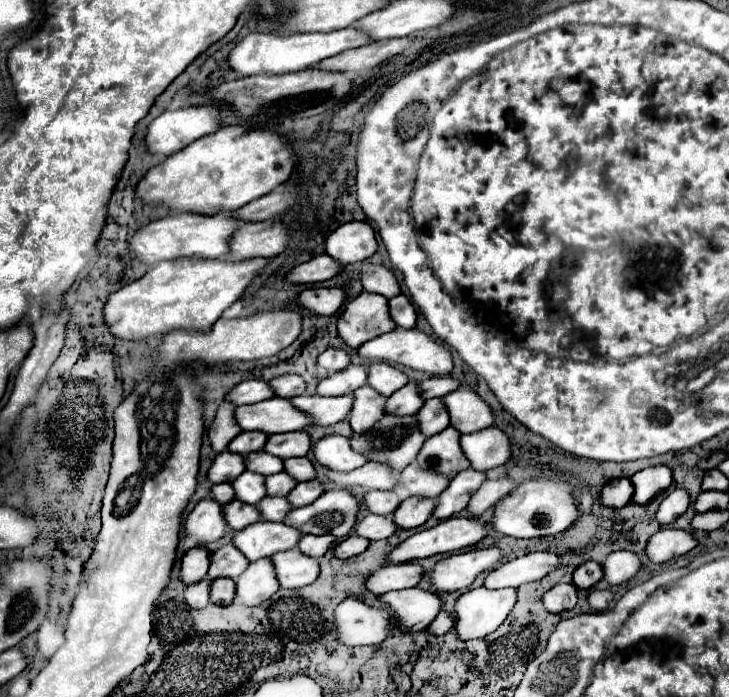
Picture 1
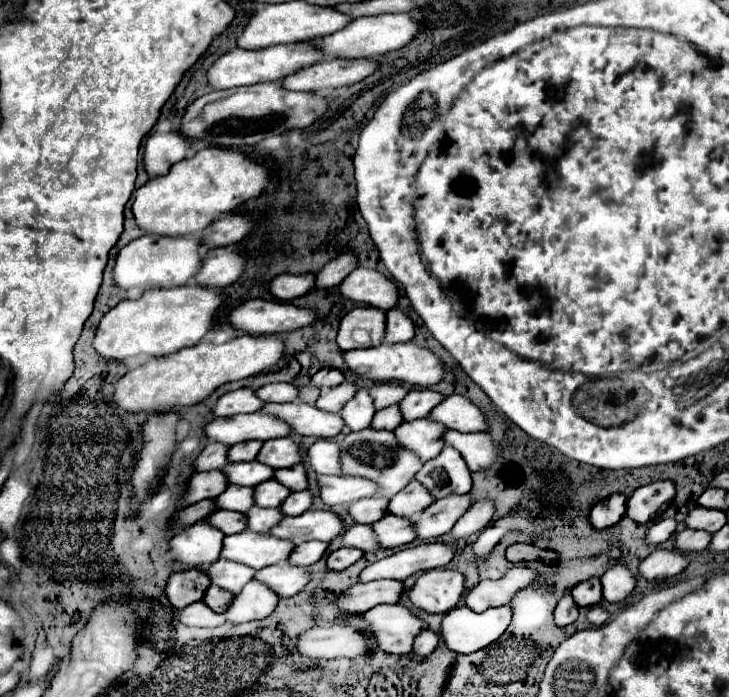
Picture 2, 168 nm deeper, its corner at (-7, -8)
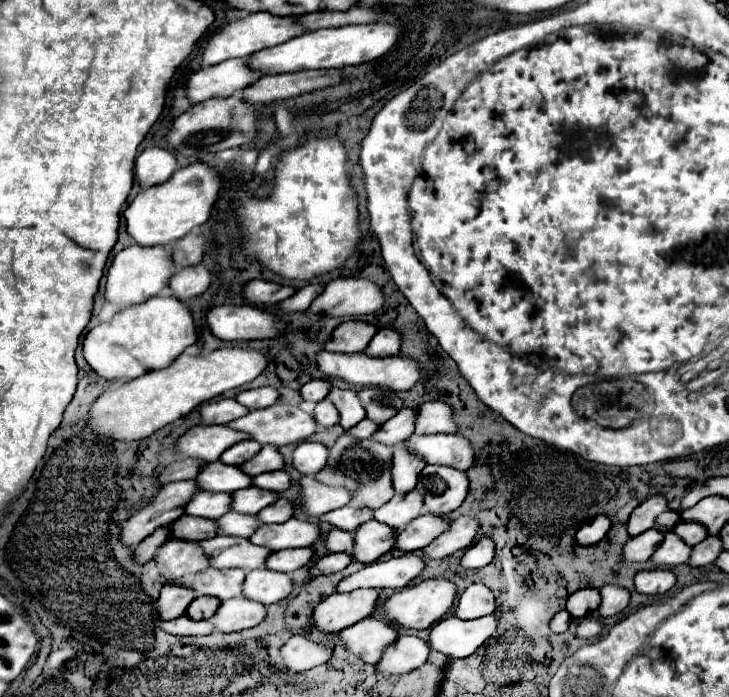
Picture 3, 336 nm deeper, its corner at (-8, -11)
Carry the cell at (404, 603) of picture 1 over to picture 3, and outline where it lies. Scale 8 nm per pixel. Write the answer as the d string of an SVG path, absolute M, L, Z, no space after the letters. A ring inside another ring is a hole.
M363 619L343 629L339 639L349 653L375 665L381 657L381 647L385 647L385 643L393 643L393 639L397 639L397 631L381 619Z

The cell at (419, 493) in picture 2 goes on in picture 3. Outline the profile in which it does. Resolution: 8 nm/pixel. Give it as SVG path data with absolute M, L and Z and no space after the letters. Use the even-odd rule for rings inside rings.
M417 491L409 493L409 495L395 495L393 499L389 499L389 503L385 503L383 507L379 507L375 511L375 519L389 525L391 529L405 529L409 521L413 521L415 517L421 515L421 495L417 495Z

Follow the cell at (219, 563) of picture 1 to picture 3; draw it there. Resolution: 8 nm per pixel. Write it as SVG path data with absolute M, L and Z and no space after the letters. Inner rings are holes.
M205 569L181 581L183 587L193 589L197 595L211 595L221 601L241 595L241 587L245 581L245 571L241 569Z

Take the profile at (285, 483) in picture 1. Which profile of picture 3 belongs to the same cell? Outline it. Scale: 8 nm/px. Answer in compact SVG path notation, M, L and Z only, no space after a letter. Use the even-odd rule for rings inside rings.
M247 487L231 493L231 509L237 513L257 513L261 507L273 503L277 499L277 493L257 489L257 487Z

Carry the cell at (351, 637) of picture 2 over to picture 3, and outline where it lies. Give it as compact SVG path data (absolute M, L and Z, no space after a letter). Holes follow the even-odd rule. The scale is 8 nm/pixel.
M293 635L283 647L281 647L281 661L289 671L307 671L317 665L313 663L327 663L329 661L329 651L325 647L305 639L305 635Z

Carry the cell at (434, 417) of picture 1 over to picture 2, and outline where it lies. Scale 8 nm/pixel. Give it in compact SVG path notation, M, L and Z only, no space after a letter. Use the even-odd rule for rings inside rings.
M420 418L400 424L394 434L404 444L404 448L416 452L422 462L436 458L444 448L444 424L434 422L432 418Z

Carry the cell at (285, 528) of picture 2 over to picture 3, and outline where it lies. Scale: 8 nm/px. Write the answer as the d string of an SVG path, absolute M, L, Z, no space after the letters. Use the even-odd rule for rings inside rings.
M289 519L287 523L281 525L269 525L269 527L259 527L249 541L255 545L263 545L271 551L281 551L281 549L295 549L295 547L311 547L319 537L319 527L307 521L299 519Z

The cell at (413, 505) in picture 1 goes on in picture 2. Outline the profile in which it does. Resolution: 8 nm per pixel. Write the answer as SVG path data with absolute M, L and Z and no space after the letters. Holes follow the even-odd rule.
M388 514L376 524L372 524L372 528L382 548L396 548L396 546L410 544L412 540L416 540L416 528L408 518Z

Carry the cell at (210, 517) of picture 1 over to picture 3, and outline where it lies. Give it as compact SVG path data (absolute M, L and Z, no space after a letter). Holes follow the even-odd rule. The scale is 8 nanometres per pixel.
M169 539L157 549L155 563L161 577L167 581L175 581L209 567L209 559L205 559L205 553L197 547L197 543L177 539Z

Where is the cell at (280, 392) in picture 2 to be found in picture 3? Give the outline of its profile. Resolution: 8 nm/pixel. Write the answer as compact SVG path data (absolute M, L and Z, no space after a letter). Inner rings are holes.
M259 387L259 389L253 389L253 391L241 391L235 401L245 405L247 409L263 409L263 407L269 407L273 405L275 401L279 399L279 393L275 387Z

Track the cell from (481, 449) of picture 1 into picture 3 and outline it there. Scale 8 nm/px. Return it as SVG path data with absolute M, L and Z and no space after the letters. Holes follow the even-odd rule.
M459 433L423 435L423 437L411 435L403 445L429 465L447 465L465 471L465 467L473 463L473 447Z

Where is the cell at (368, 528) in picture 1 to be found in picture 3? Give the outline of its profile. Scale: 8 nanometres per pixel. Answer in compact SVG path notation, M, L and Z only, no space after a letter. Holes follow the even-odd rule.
M331 529L325 537L325 547L327 551L335 553L335 551L351 551L353 549L353 533L347 533L347 531L337 531L337 529Z

